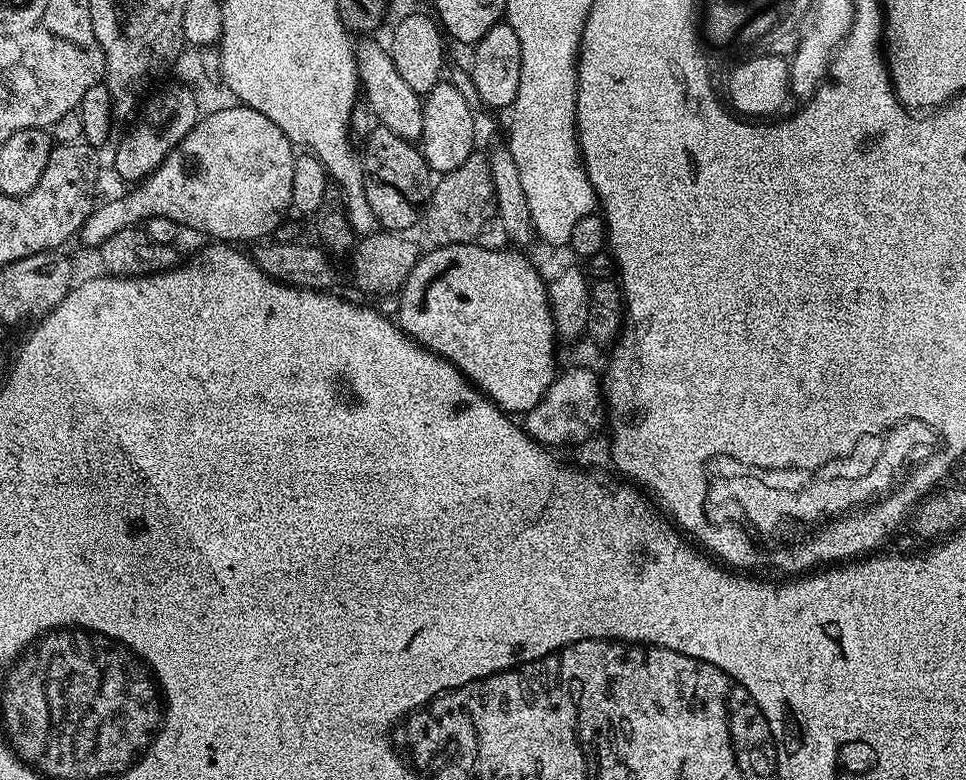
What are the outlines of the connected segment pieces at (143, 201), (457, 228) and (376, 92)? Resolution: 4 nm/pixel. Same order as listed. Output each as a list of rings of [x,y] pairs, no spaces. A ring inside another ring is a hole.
[[[235,107],[220,108],[209,116],[201,115],[190,134],[182,138],[177,148],[149,176],[129,187],[132,189],[125,196],[120,196],[109,204],[97,203],[81,226],[78,240],[86,247],[96,250],[106,242],[106,238],[118,234],[118,230],[143,225],[144,221],[156,215],[173,219],[181,229],[193,228],[208,236],[204,238],[216,242],[260,242],[271,237],[285,223],[287,216],[284,215],[292,208],[297,153],[292,141],[286,138],[286,134],[282,134],[282,130],[278,130],[278,126],[274,126],[274,122],[270,122],[270,118],[266,118],[266,114],[258,114],[258,110],[253,108]]]
[[[474,150],[458,170],[443,173],[433,183],[432,197],[422,213],[422,228],[428,231],[433,245],[470,244],[496,215],[496,195],[494,178],[490,174],[490,162],[487,155]]]
[[[364,38],[361,44],[355,45],[356,75],[362,94],[368,98],[368,108],[377,116],[379,127],[389,128],[403,140],[419,141],[422,134],[422,96],[410,90],[410,86],[398,74],[398,66],[394,66],[391,51],[384,48],[376,38]]]

